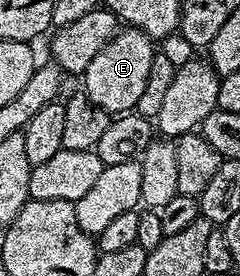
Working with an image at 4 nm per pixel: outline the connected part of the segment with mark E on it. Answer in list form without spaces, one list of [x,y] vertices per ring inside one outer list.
[[[118,29],[115,37],[103,48],[103,52],[98,52],[95,60],[91,60],[91,65],[86,68],[83,93],[111,116],[132,111],[139,104],[139,96],[143,96],[147,76],[151,73],[151,60],[155,53],[153,46],[154,39],[148,38],[142,30]]]

